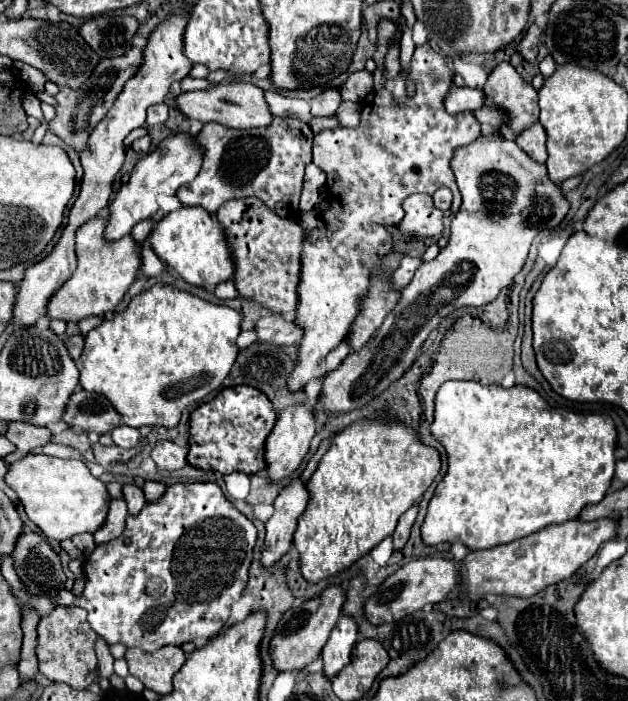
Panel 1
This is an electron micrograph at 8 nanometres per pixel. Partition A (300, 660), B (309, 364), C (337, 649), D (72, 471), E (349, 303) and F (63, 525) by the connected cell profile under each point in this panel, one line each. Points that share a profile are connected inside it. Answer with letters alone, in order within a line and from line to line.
A
B E
C
D F

